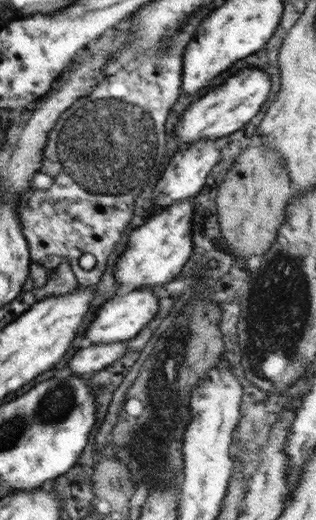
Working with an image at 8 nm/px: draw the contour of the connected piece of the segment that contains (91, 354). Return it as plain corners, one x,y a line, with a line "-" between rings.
127,341
119,343
99,343
79,349
70,361
68,369
72,375
88,376
114,363
126,353

